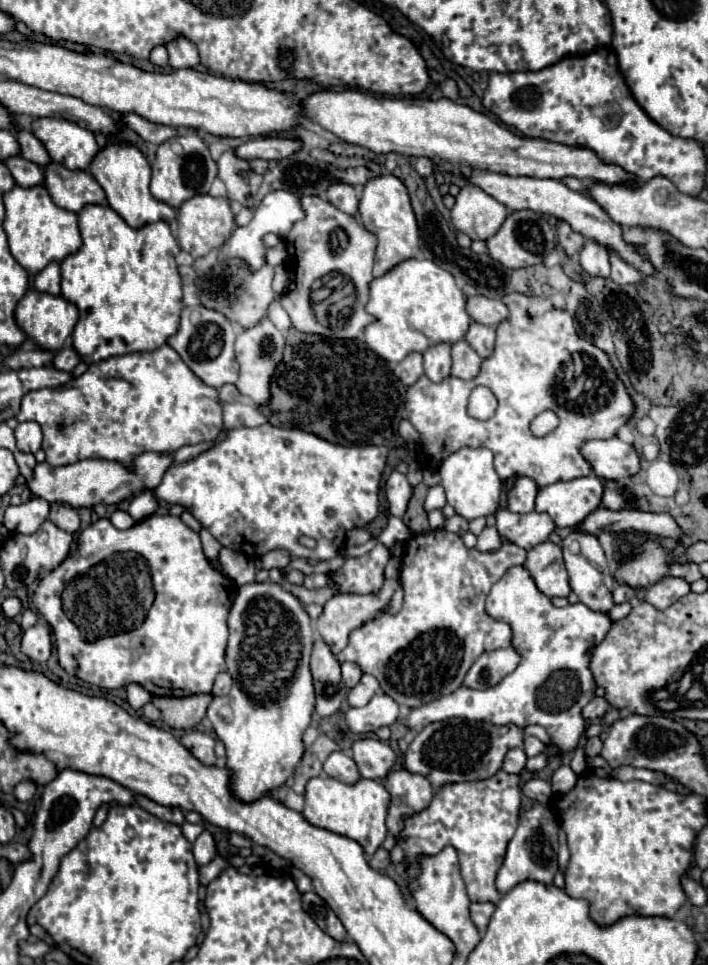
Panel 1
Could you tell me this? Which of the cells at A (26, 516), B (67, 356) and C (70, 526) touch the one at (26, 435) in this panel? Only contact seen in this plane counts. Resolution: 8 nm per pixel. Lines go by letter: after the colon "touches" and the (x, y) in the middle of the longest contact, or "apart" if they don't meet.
A: apart
B: apart
C: apart

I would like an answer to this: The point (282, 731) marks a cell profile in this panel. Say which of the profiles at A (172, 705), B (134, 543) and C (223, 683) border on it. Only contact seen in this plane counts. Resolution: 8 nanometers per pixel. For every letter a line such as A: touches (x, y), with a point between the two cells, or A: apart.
A: touches (206, 709)
B: touches (233, 598)
C: touches (230, 689)

